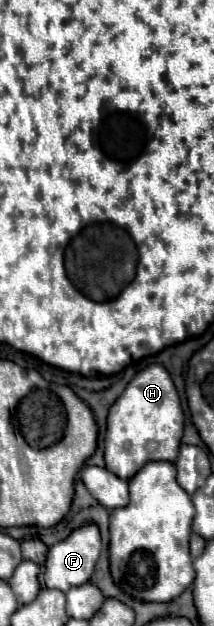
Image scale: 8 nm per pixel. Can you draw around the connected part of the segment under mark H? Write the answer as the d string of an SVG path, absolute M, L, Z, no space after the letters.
M150 365L134 375L124 393L108 411L104 459L108 471L130 479L146 461L174 461L182 439L182 407L170 373L164 365Z

